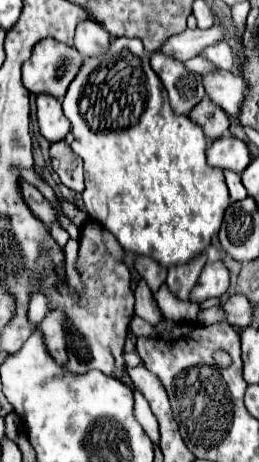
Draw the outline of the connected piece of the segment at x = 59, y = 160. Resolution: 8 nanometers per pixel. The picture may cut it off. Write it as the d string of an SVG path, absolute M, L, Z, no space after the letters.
M69 133L65 139L51 145L51 167L59 175L61 183L67 185L71 191L81 193L83 191L83 163L81 159L71 151L73 135Z

